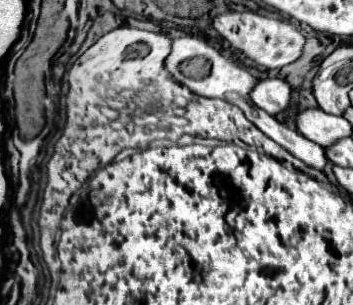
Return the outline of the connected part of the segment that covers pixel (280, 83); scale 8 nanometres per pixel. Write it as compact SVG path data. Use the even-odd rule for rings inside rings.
M262 79L250 93L256 107L278 115L292 105L292 87L284 79Z

